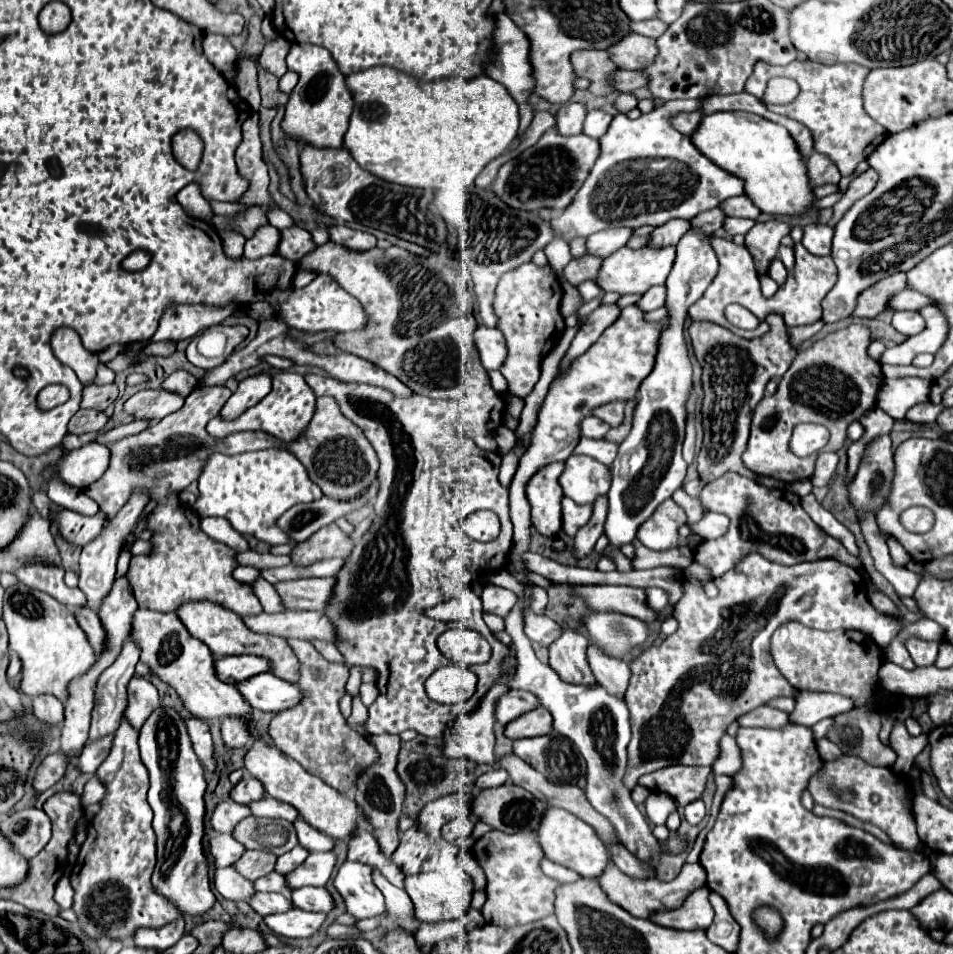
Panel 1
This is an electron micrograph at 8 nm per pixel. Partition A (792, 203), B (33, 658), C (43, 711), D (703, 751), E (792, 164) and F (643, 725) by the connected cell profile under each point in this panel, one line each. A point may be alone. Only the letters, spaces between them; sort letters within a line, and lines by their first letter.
A E
B
C
D F

